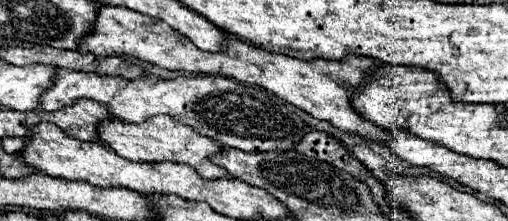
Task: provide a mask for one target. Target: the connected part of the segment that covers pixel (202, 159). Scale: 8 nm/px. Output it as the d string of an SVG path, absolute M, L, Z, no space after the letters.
M153 116L141 124L131 124L131 122L119 120L119 118L109 118L97 126L97 136L103 144L113 148L119 156L125 156L127 160L133 160L133 162L169 160L169 162L181 162L181 164L193 166L201 174L201 178L207 178L207 180L227 176L227 172L221 166L217 166L209 160L209 156L215 152L221 152L221 148L211 138L195 132L193 128L189 128L185 124L175 122L169 116Z

